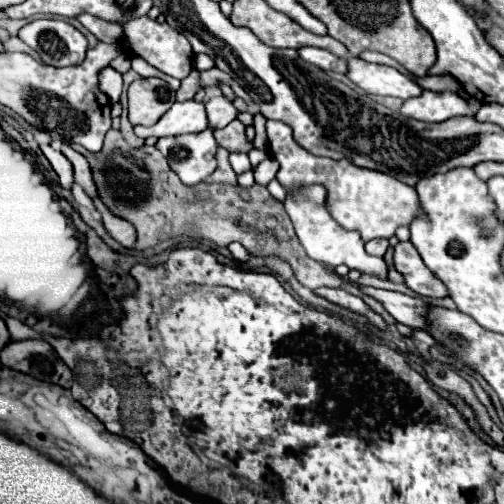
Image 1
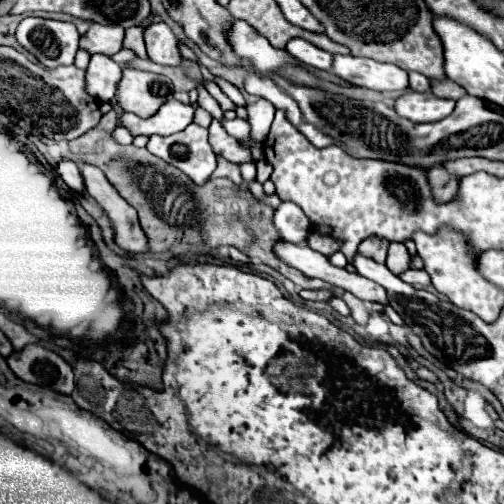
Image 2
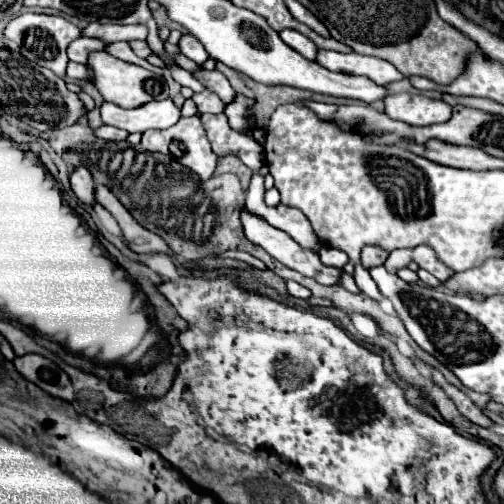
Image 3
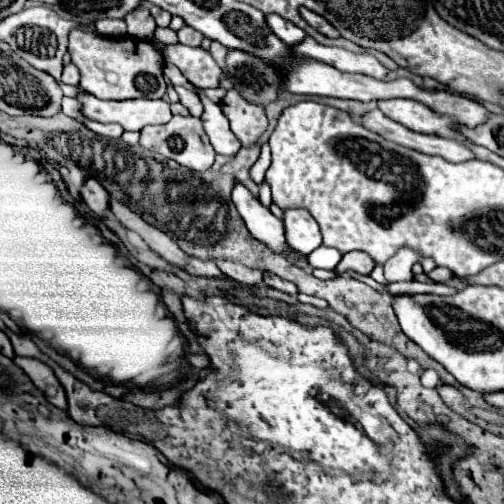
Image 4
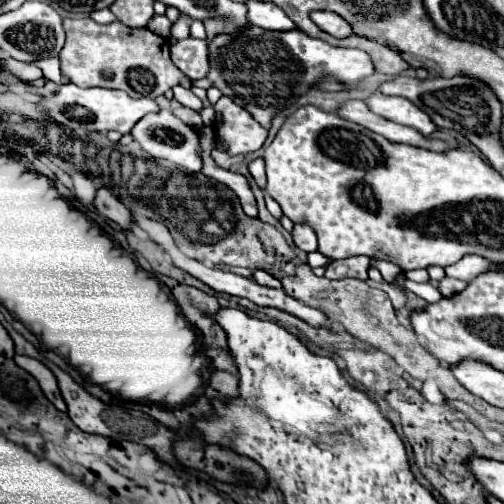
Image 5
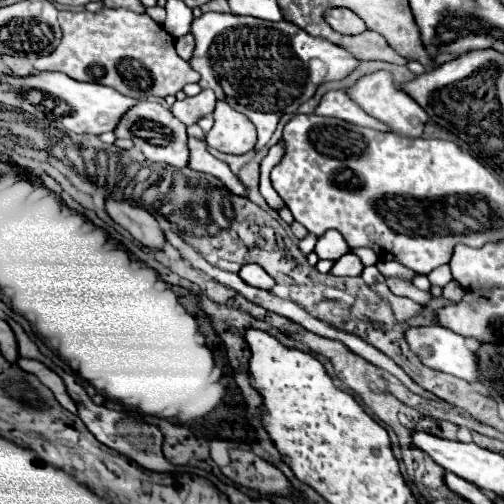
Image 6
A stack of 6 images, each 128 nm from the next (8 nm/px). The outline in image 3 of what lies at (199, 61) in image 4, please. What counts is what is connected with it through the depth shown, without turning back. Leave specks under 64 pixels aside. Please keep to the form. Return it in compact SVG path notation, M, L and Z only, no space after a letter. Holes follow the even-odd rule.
M200 66L198 70L192 72L192 76L196 80L200 80L210 92L214 92L222 102L232 102L234 100L234 90L230 86L230 82L226 80L226 76L218 70L206 70L204 66Z

